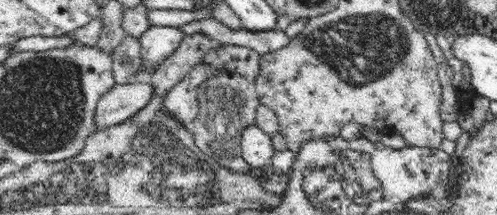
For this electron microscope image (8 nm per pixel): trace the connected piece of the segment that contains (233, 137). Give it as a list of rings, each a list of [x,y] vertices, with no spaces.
[[[214,65],[216,73],[196,87],[199,111],[191,123],[191,131],[197,136],[195,144],[204,154],[218,164],[232,171],[251,173],[247,161],[241,156],[241,127],[256,124],[256,111],[260,105],[259,96],[255,90],[254,80],[242,77],[233,70],[221,65]]]

